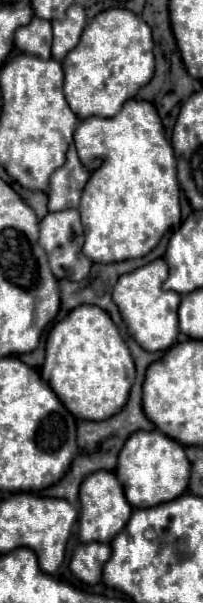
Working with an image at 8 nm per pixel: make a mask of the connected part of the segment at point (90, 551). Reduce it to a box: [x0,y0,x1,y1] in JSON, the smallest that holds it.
[71,542,111,584]

